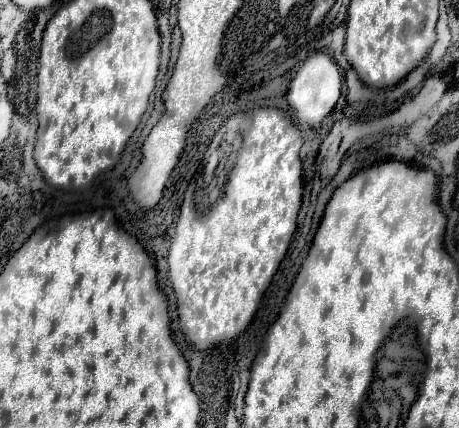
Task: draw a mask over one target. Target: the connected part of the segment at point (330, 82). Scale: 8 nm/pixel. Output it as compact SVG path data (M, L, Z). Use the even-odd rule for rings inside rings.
M317 52L305 60L299 72L293 76L287 92L287 102L295 110L299 122L307 126L319 126L321 120L333 110L341 92L341 74L335 60L323 52Z

